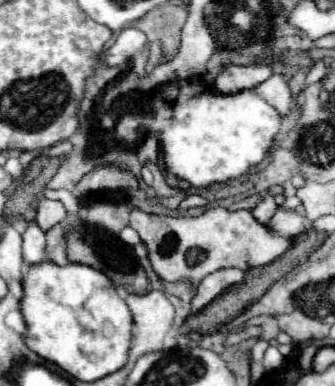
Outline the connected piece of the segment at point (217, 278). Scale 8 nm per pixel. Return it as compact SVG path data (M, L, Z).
M228 267L228 269L218 269L214 273L210 273L198 289L198 295L192 299L190 303L190 311L198 313L204 305L208 305L212 299L216 299L226 287L230 285L238 285L244 281L244 271L236 269L236 267Z

